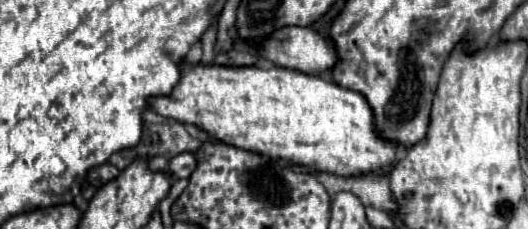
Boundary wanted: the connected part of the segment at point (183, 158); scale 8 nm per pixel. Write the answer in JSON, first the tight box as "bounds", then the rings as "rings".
{"bounds":[167,152,197,180],"rings":[[[183,152],[175,158],[169,160],[169,168],[167,168],[167,174],[171,176],[171,180],[179,180],[179,178],[189,178],[191,172],[195,170],[197,162],[195,162],[195,156],[191,152]]]}

